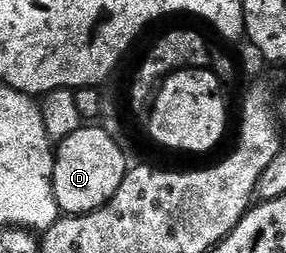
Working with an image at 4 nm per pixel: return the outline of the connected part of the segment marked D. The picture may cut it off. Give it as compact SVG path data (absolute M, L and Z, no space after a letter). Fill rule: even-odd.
M81 126L74 134L59 141L54 152L56 165L52 171L52 185L61 213L85 216L111 202L114 194L118 194L130 167L124 151L122 145L99 126Z

